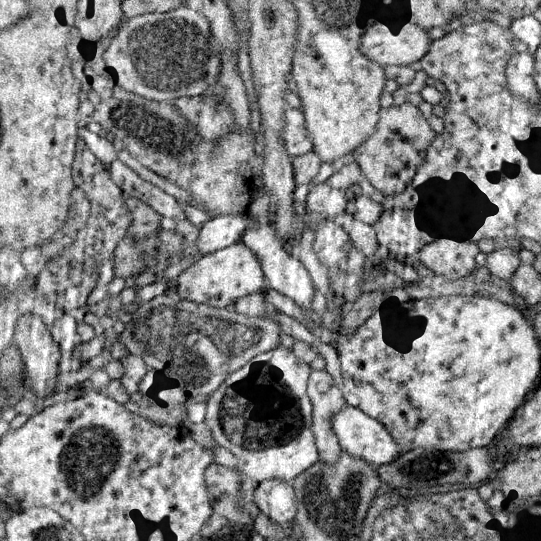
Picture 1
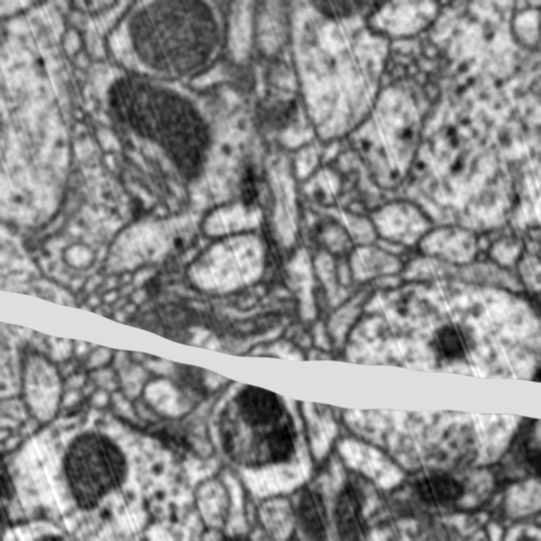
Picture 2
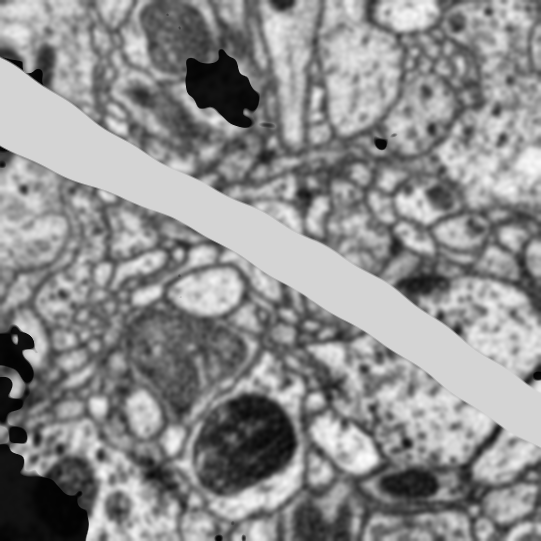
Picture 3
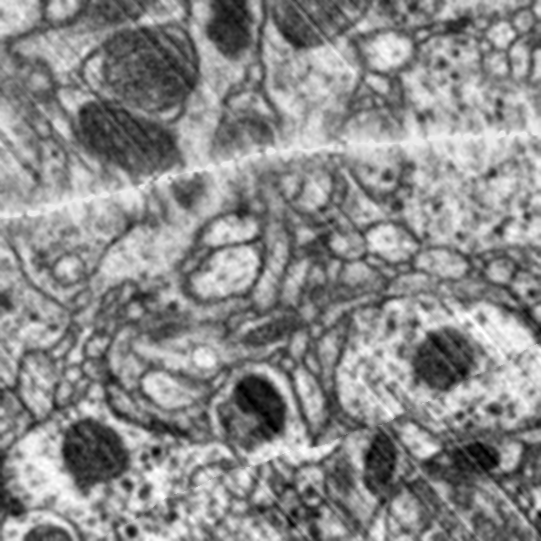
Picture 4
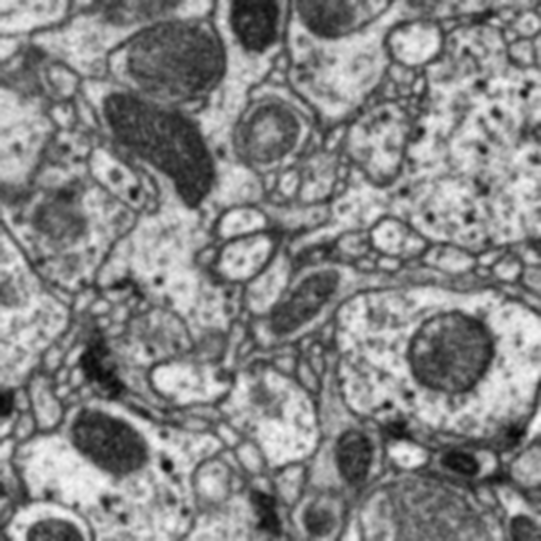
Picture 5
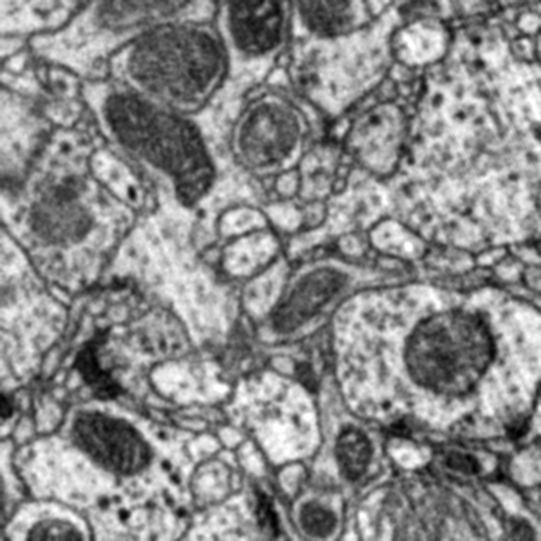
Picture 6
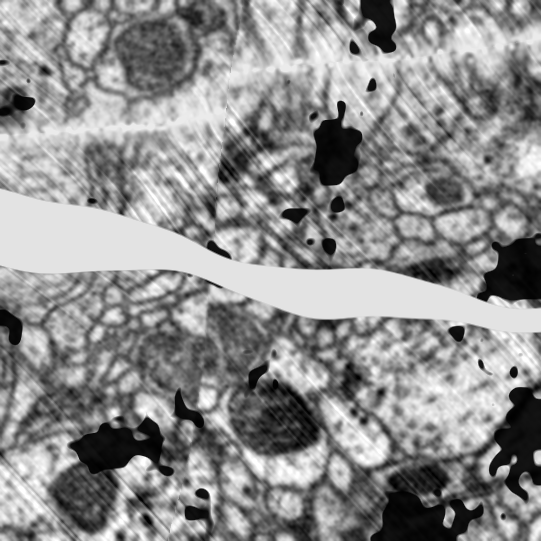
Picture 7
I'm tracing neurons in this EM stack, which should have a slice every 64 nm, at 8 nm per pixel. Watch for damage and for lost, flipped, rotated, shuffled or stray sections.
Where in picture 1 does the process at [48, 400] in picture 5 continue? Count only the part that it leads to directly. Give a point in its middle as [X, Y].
[43, 357]

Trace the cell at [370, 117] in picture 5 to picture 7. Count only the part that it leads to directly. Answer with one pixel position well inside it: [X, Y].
[425, 113]

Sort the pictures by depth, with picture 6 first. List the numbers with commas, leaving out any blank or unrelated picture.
6, 5, 4, 2, 1, 3, 7

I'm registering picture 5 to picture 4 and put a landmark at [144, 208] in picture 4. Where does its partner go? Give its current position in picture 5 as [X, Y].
[150, 204]

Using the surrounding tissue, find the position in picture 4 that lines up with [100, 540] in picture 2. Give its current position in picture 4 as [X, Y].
[98, 530]

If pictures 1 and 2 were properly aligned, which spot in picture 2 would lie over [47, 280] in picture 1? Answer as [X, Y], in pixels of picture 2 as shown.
[49, 269]

